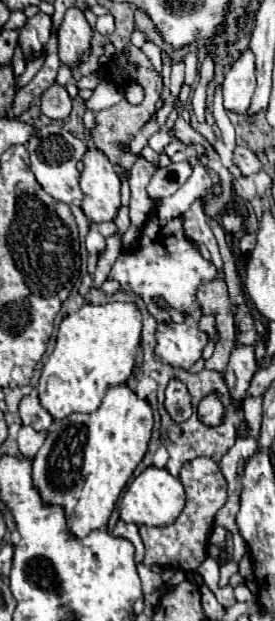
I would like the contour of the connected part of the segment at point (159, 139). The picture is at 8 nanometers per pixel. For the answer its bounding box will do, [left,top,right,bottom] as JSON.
[149,129,177,153]

